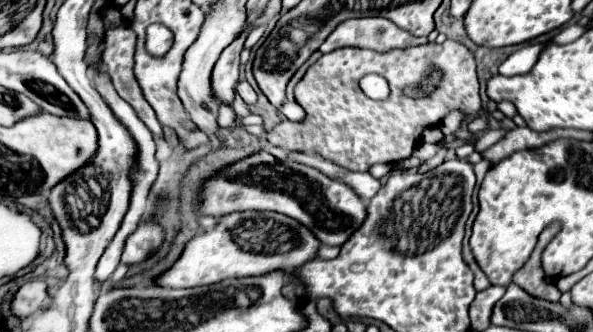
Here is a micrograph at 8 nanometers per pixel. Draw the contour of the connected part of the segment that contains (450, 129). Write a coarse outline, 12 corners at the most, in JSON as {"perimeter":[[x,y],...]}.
{"perimeter":[[450,113],[440,123],[446,141],[464,121],[462,113]]}

